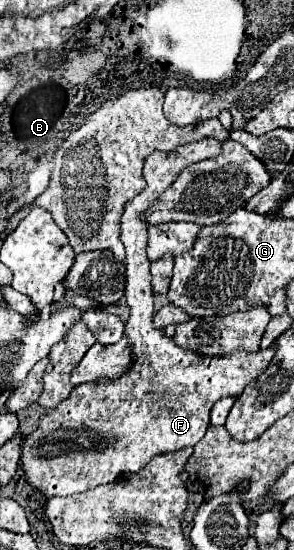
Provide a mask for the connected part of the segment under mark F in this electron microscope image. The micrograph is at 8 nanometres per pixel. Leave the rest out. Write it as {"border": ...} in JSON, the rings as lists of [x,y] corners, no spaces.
{"border":[[[204,138],[198,142],[188,142],[186,146],[178,146],[178,150],[170,154],[154,152],[146,158],[144,178],[146,188],[126,204],[122,214],[122,242],[126,246],[126,304],[130,308],[130,318],[126,322],[126,338],[134,350],[134,366],[128,374],[118,380],[98,380],[90,384],[76,386],[68,400],[64,400],[58,408],[46,414],[34,432],[24,438],[20,466],[24,472],[24,480],[36,488],[42,496],[70,496],[74,492],[90,490],[98,484],[112,482],[122,472],[136,472],[150,462],[150,458],[166,452],[180,450],[184,446],[196,446],[210,426],[210,410],[214,402],[220,398],[232,396],[238,398],[242,390],[254,382],[270,364],[276,354],[276,346],[268,346],[258,352],[234,352],[228,356],[202,356],[194,350],[186,350],[178,346],[172,338],[164,336],[164,330],[154,330],[152,326],[152,286],[150,286],[150,262],[146,258],[146,222],[142,220],[144,210],[174,182],[180,170],[188,164],[214,158],[220,152],[220,142],[214,138]]]}

